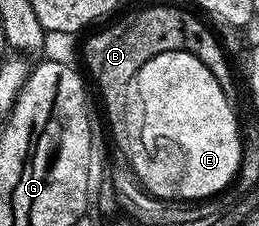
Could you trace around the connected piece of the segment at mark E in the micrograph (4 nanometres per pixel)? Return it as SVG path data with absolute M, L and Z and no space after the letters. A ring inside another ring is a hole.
M170 51L145 61L135 75L134 90L143 94L147 102L147 151L151 151L151 163L147 163L147 175L139 182L144 191L159 199L172 201L202 201L226 191L235 182L239 162L243 156L240 120L235 120L228 92L221 89L217 77L197 61L188 51Z

